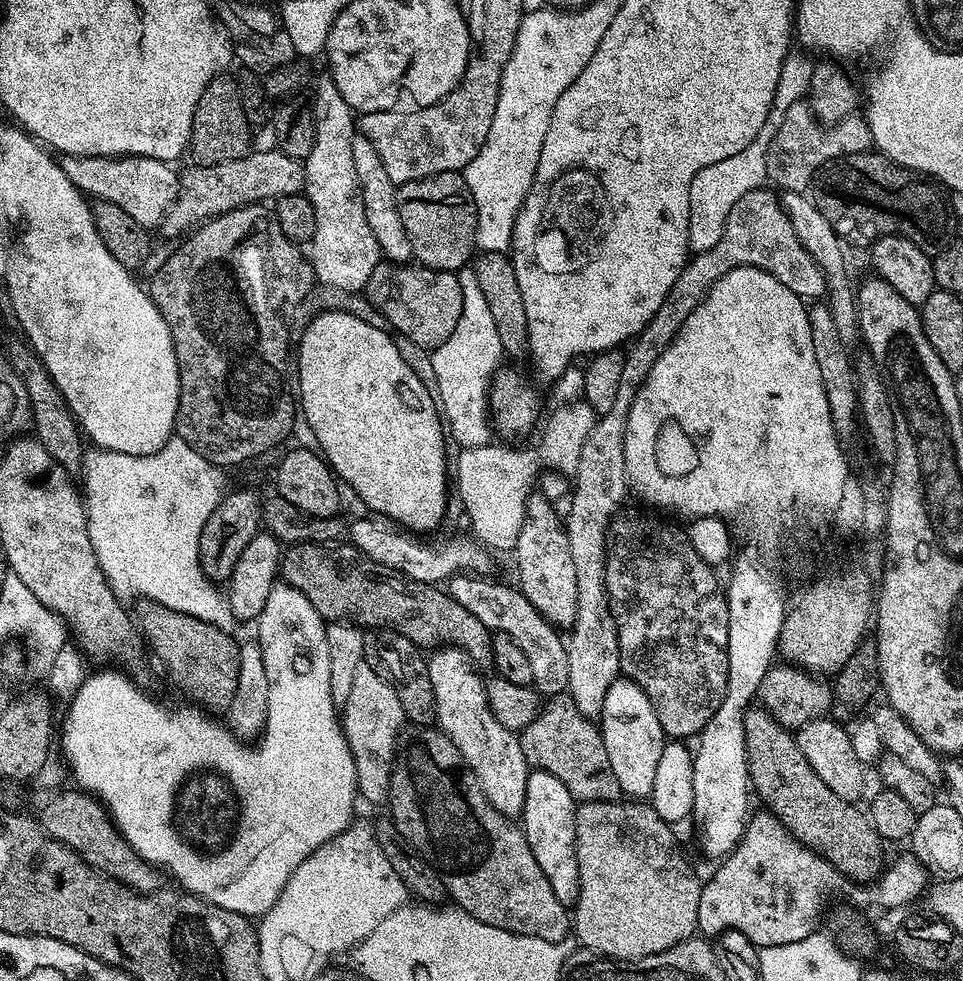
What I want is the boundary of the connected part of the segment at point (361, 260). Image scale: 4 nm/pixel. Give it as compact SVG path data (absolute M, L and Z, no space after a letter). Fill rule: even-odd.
M324 74L317 82L310 115L314 122L314 146L302 161L302 167L303 195L314 206L316 219L310 245L312 270L320 284L330 286L337 292L363 293L368 287L370 274L374 274L382 261L382 253L374 238L374 230L366 226L366 210L362 210L358 174L354 174L352 139L358 134L358 124L346 98L338 94L331 75Z

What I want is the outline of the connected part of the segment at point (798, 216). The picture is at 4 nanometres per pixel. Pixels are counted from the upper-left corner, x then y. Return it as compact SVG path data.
M784 192L781 195L780 203L803 248L813 257L818 268L824 271L826 300L834 314L834 323L837 326L838 334L841 336L844 345L852 346L855 340L858 340L860 319L856 313L854 288L848 285L848 280L844 277L846 268L846 260L842 248L844 244L835 230L833 230L833 227L827 222L826 216L818 210L815 201L811 197L806 197L807 195L799 192Z

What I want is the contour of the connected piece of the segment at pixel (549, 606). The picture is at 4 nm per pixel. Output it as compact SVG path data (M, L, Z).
M536 492L529 493L515 556L519 591L553 627L571 629L577 618L577 570L570 553L567 529L550 498L548 500Z

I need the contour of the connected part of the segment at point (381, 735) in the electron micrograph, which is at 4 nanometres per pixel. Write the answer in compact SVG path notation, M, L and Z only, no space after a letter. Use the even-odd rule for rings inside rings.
M360 664L350 694L342 706L342 727L354 758L359 795L363 799L365 796L372 804L383 805L388 799L388 787L396 763L396 742L405 724L402 702L398 702L396 690L376 673L371 664Z

